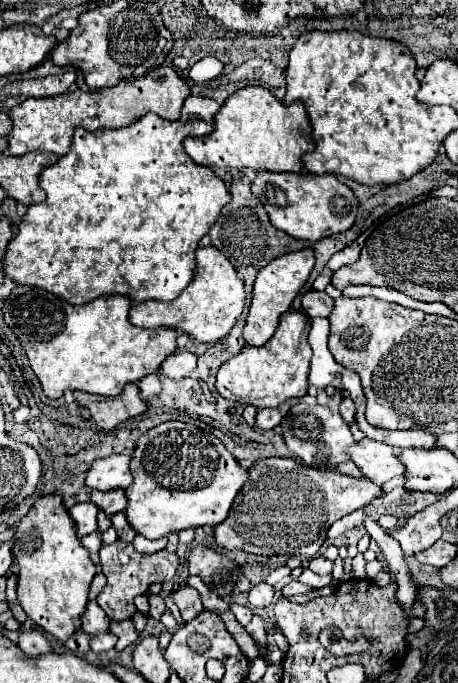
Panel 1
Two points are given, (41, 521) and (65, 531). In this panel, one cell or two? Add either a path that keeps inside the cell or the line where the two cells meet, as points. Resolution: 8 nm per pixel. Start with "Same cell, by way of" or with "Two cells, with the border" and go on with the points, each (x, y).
Same cell, by way of (56, 536)

